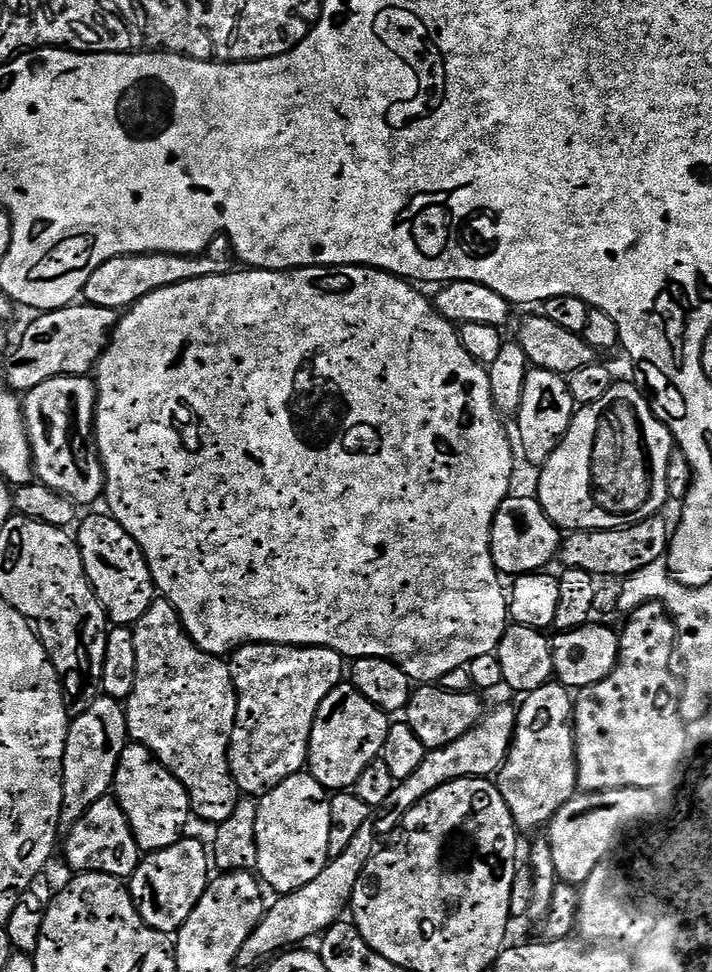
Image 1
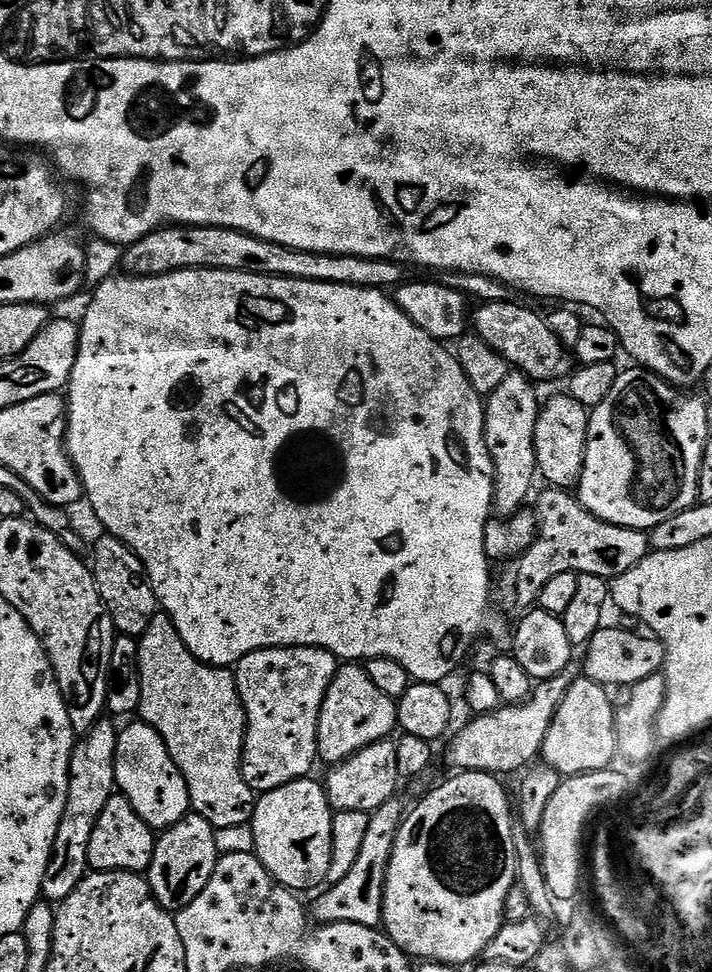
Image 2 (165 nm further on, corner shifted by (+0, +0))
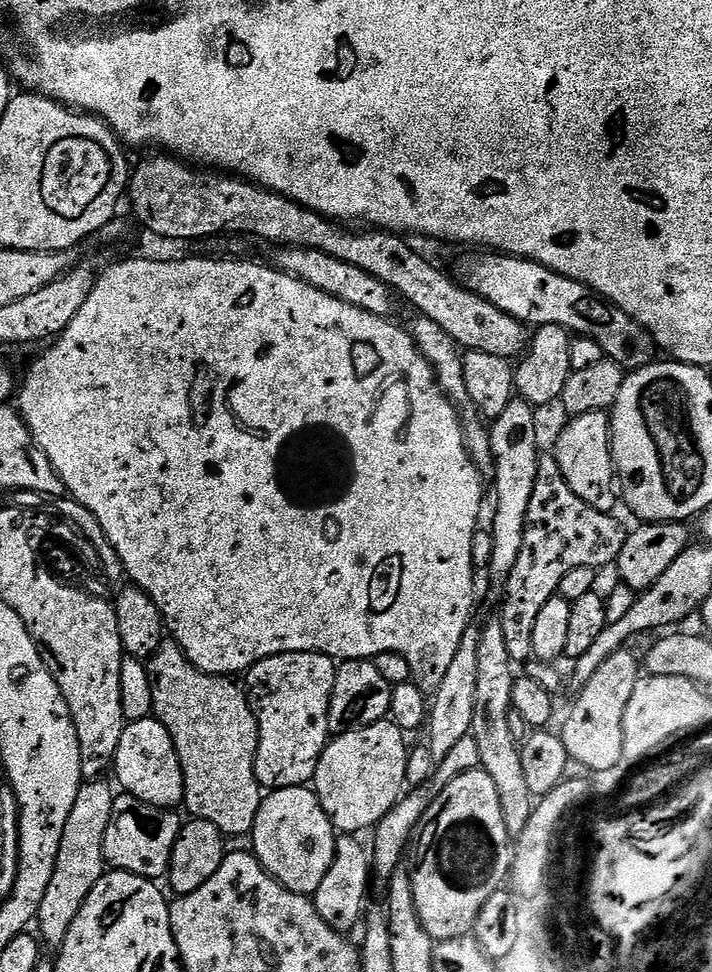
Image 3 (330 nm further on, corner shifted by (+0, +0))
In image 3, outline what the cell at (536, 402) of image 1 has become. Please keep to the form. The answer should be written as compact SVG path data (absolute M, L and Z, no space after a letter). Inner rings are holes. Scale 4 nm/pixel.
M607 411L587 412L581 416L573 416L554 443L556 465L560 468L560 476L582 499L593 508L611 509L612 492L608 487L612 484L612 425Z

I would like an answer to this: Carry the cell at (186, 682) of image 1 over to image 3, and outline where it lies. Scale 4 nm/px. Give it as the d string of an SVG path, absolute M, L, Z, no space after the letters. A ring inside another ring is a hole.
M172 638L165 639L160 649L147 661L146 667L150 678L150 686L152 687L152 710L154 716L168 728L173 738L173 745L177 750L177 756L181 762L181 772L184 775L184 800L182 804L184 808L188 807L189 813L187 815L197 820L214 822L214 826L218 826L218 830L224 833L225 837L251 833L254 822L258 818L262 789L256 777L256 751L260 745L260 727L256 721L255 714L252 712L252 703L248 701L247 691L241 685L239 688L232 676L212 676L200 668L195 668L188 661L186 653L180 649L180 645Z

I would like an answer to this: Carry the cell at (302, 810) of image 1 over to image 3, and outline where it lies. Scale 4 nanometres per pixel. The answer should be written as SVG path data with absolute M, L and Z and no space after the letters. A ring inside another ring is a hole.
M311 787L269 791L261 799L251 834L256 859L283 888L311 897L318 886L322 886L322 878L326 878L326 870L330 870L330 862L334 862L338 833Z

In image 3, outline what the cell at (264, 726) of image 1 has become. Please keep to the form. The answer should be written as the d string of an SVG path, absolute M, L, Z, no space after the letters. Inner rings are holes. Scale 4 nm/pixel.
M287 652L286 654L278 654L266 658L262 662L258 662L253 668L249 668L246 673L246 691L248 701L252 703L252 712L256 716L256 721L260 727L260 745L256 751L256 777L260 783L261 789L275 790L278 788L299 788L308 786L315 781L316 771L318 770L318 762L324 753L324 747L328 745L330 739L330 729L328 726L328 715L330 714L330 702L334 694L334 682L336 681L337 661L330 656L323 656L321 652Z

